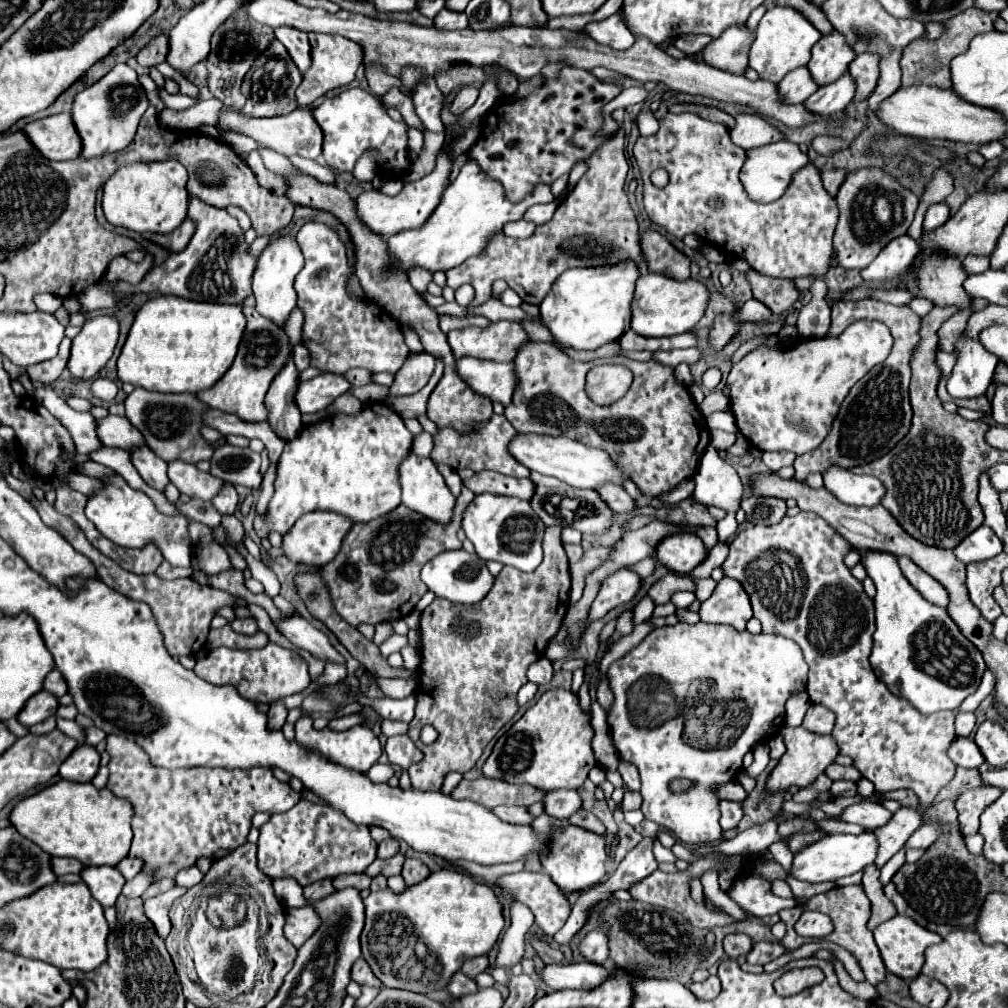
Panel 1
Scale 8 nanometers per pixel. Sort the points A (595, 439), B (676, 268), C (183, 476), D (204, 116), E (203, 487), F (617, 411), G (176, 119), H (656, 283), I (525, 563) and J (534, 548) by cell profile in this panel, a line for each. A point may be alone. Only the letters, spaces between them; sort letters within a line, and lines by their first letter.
A F
B
C E
D G
H
I J

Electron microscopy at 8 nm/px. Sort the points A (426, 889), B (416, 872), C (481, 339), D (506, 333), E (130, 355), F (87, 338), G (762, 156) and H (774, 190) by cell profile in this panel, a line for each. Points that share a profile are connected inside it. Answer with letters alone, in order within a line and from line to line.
A
B
C D
E
F
G H

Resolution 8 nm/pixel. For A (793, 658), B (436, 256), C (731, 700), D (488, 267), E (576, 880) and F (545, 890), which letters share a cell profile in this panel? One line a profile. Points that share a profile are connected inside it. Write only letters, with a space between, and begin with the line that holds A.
A C
B
D
E
F

